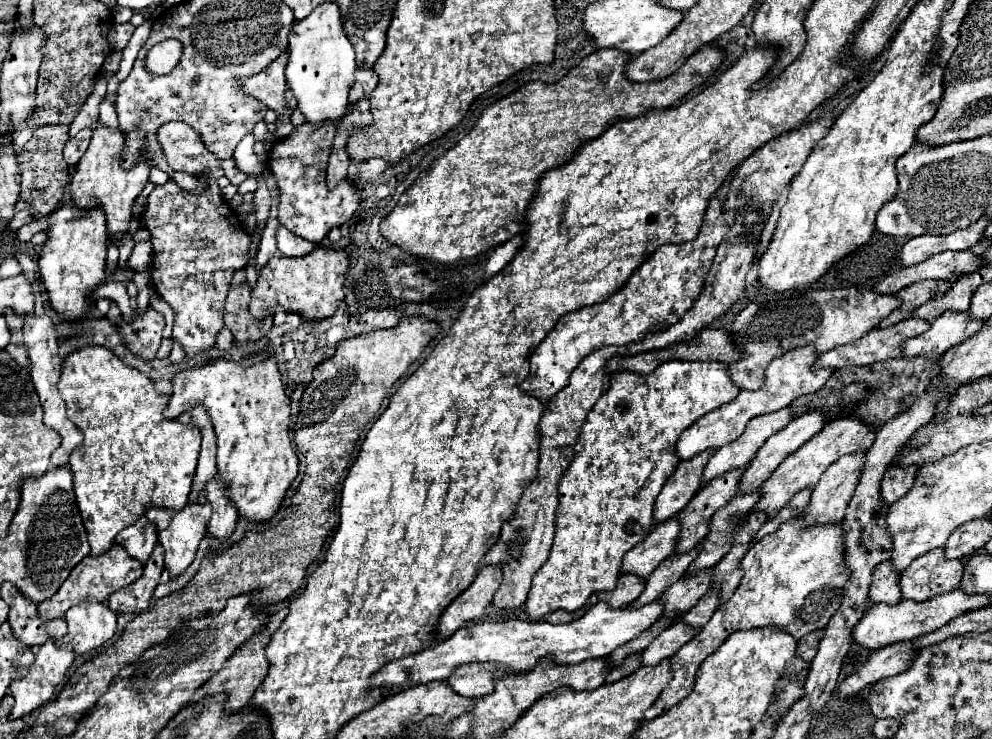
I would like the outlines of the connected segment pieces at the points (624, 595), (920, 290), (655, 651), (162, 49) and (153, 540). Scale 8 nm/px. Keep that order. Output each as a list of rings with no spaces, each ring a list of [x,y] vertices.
[[[625,573],[619,577],[619,585],[615,591],[603,591],[603,593],[593,593],[585,605],[591,607],[595,605],[597,601],[605,601],[609,607],[627,607],[631,605],[645,589],[645,579],[637,577],[637,575],[631,575],[631,573]]]
[[[921,281],[921,283],[909,285],[907,289],[903,289],[901,291],[903,305],[899,309],[895,309],[887,319],[883,319],[879,327],[891,327],[891,325],[895,325],[903,319],[911,319],[915,309],[931,299],[931,289],[933,289],[933,295],[937,295],[941,291],[945,293],[947,291],[947,281]]]
[[[675,621],[671,627],[667,627],[659,637],[655,637],[649,647],[643,651],[643,665],[659,665],[665,657],[673,657],[683,643],[691,641],[691,637],[695,637],[695,633],[699,633],[697,629],[693,629],[691,625],[683,623],[683,621]]]
[[[169,39],[169,41],[163,41],[163,43],[157,43],[155,49],[151,49],[147,53],[147,59],[145,59],[145,65],[151,73],[157,73],[157,75],[163,75],[163,73],[169,73],[181,59],[181,53],[183,53],[183,47],[179,41],[175,39]]]
[[[141,517],[137,523],[123,529],[115,537],[115,543],[121,545],[133,559],[145,563],[153,553],[153,547],[157,545],[157,533],[155,527],[147,521],[147,517]]]

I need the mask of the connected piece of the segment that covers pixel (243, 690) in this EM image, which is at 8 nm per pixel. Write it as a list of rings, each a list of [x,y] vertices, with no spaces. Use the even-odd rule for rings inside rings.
[[[261,629],[259,635],[253,635],[247,645],[243,645],[241,649],[235,651],[235,657],[227,659],[227,663],[223,665],[223,669],[211,677],[207,681],[207,691],[205,695],[217,695],[217,693],[227,693],[227,713],[233,713],[235,709],[243,709],[249,705],[253,693],[257,691],[257,687],[263,683],[267,669],[269,669],[269,661],[265,657],[265,647],[269,643],[271,635],[267,629]]]

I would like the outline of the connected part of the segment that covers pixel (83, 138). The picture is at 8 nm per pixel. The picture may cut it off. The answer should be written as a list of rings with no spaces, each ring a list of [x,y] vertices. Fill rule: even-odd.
[[[83,129],[71,141],[67,141],[67,145],[63,149],[63,157],[65,157],[67,165],[77,165],[79,163],[79,159],[83,157],[83,153],[89,145],[89,139],[91,139],[91,131]]]

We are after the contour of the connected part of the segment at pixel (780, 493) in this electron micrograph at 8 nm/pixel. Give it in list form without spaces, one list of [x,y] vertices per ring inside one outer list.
[[[845,417],[845,419],[833,419],[831,423],[825,425],[823,431],[819,431],[813,439],[809,439],[803,447],[799,447],[793,455],[789,455],[779,469],[775,469],[775,473],[761,485],[761,499],[755,505],[755,511],[763,511],[769,517],[775,517],[779,513],[779,509],[783,509],[783,505],[787,505],[787,501],[791,501],[791,497],[795,493],[799,493],[801,489],[813,487],[821,473],[833,463],[837,461],[841,455],[847,453],[855,453],[855,451],[865,451],[873,445],[875,441],[875,429],[865,423],[863,419],[855,419],[855,417]]]

